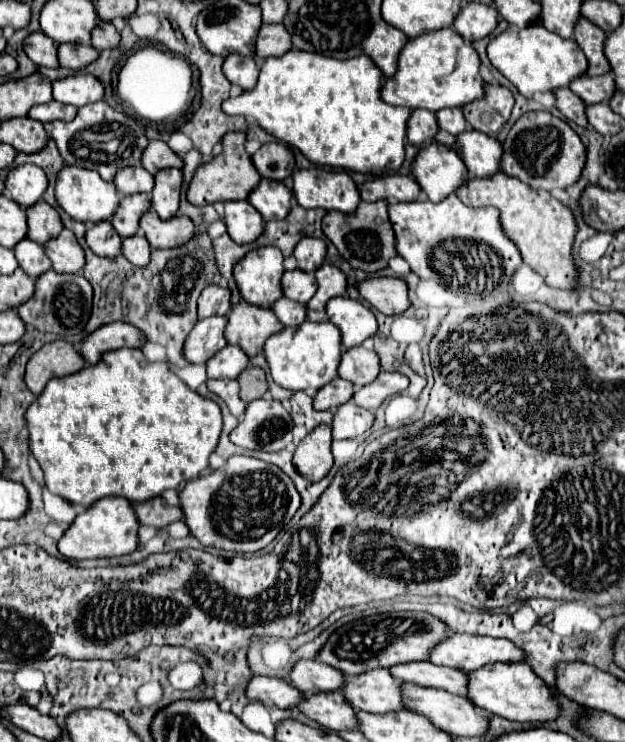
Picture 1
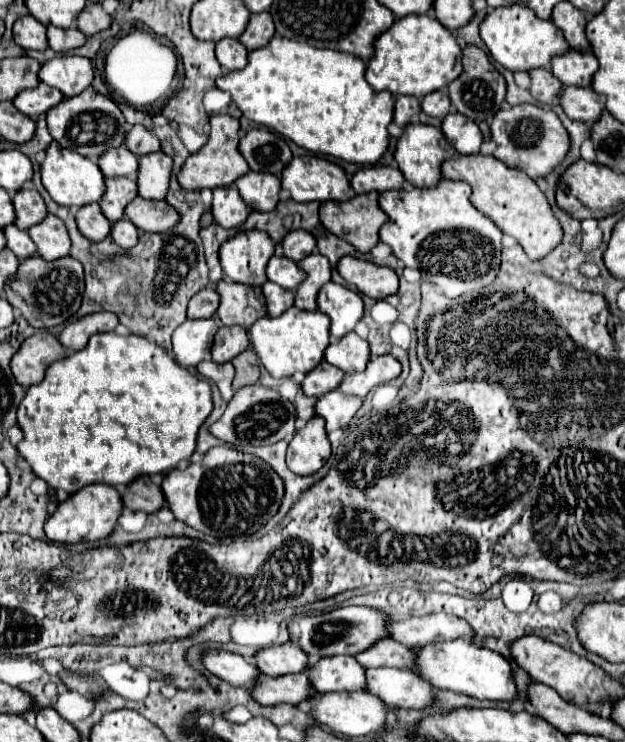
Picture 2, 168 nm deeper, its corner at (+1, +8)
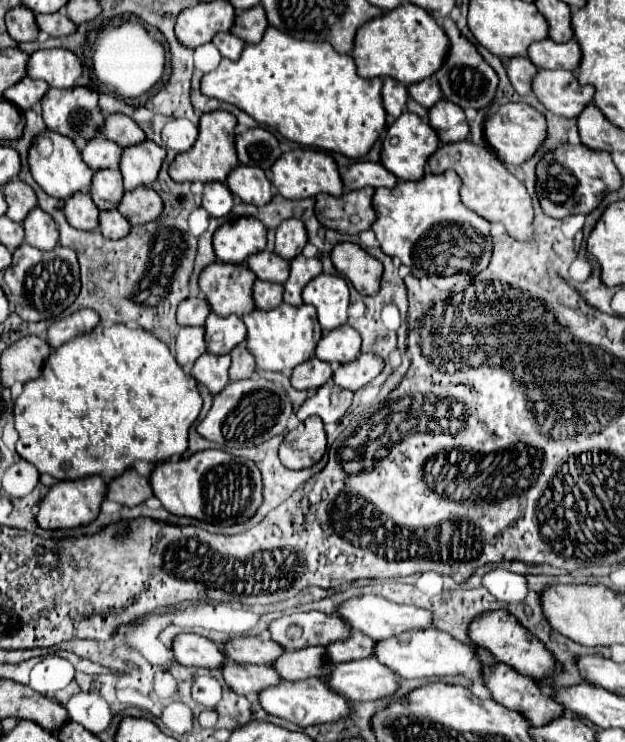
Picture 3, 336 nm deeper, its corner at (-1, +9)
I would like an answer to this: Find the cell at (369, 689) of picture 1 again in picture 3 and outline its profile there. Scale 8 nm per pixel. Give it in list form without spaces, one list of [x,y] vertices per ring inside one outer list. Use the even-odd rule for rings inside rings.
[[[314,646],[314,648],[302,648],[302,650],[284,650],[272,664],[270,664],[280,678],[284,680],[300,680],[300,678],[324,678],[328,674],[332,662],[324,658],[324,648]]]

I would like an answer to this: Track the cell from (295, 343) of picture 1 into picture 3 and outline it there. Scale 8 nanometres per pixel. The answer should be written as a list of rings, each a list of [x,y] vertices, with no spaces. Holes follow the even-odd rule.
[[[282,302],[278,308],[272,308],[272,310],[256,308],[250,314],[244,314],[242,320],[248,328],[246,348],[256,358],[258,370],[292,372],[294,366],[314,356],[316,342],[322,338],[322,328],[316,322],[316,310],[314,306],[308,306],[308,304],[290,306]]]

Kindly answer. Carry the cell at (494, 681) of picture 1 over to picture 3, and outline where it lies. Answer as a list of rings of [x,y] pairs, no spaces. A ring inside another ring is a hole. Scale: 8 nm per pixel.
[[[414,628],[398,636],[376,642],[374,656],[380,664],[388,666],[394,674],[402,678],[434,678],[434,676],[466,676],[470,682],[480,680],[482,664],[478,662],[474,648],[462,642],[456,642],[450,634],[444,634],[436,628]]]

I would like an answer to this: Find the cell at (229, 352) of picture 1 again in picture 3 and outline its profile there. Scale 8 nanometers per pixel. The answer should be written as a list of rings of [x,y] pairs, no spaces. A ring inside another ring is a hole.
[[[210,314],[204,324],[204,340],[206,352],[230,354],[236,344],[246,340],[246,326],[236,314],[230,314],[230,318]]]

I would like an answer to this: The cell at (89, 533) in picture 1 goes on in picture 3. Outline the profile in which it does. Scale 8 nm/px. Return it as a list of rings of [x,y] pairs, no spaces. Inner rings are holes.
[[[88,476],[88,478],[78,478],[78,480],[58,480],[42,496],[40,510],[36,516],[38,526],[46,530],[56,530],[56,528],[76,528],[76,526],[88,524],[100,514],[104,490],[106,490],[106,482],[100,476]]]

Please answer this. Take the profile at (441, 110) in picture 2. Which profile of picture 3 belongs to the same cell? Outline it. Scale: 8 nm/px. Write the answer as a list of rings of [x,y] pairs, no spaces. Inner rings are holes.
[[[430,76],[430,78],[424,78],[424,80],[420,80],[420,82],[416,82],[416,84],[410,84],[408,86],[408,94],[418,102],[418,104],[422,104],[424,108],[430,108],[432,104],[436,104],[438,100],[440,100],[440,86],[438,86],[438,82],[436,82],[436,78],[434,76]]]

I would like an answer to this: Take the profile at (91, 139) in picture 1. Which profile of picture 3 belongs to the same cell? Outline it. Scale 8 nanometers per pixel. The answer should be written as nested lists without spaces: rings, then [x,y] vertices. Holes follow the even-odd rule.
[[[80,86],[66,88],[66,90],[50,88],[42,96],[40,106],[42,106],[42,116],[46,122],[46,128],[50,128],[50,130],[60,132],[72,140],[88,140],[88,138],[100,136],[98,128],[104,122],[104,116],[98,108],[98,92],[92,88],[80,88]]]

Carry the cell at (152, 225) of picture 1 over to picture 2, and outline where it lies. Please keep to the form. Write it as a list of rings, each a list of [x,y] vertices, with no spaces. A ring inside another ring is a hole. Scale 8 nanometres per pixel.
[[[136,197],[126,207],[126,217],[146,233],[162,233],[180,223],[180,215],[172,205],[166,201],[146,201],[142,197]]]

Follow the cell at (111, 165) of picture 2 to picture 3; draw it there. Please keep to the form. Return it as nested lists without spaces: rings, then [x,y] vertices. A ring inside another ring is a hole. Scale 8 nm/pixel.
[[[92,138],[88,140],[82,150],[80,150],[82,160],[92,168],[92,170],[100,170],[100,168],[118,168],[118,160],[120,160],[120,146],[116,146],[114,142],[108,142],[106,138]]]

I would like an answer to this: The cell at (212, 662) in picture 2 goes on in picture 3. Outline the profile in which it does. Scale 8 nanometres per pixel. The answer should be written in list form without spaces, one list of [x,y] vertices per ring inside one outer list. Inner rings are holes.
[[[178,634],[172,640],[172,654],[184,666],[208,670],[216,670],[226,660],[224,652],[212,640],[198,634]]]

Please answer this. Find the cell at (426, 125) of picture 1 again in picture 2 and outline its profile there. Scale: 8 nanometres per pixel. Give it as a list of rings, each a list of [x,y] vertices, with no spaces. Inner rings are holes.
[[[396,95],[396,109],[394,109],[394,121],[398,127],[406,127],[412,121],[418,119],[422,107],[420,101],[408,95]]]

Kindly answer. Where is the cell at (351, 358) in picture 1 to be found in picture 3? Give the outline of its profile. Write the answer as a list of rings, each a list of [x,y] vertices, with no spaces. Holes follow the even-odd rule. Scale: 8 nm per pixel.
[[[342,324],[320,338],[314,356],[334,366],[346,364],[360,354],[360,344],[362,344],[360,334],[352,326]]]

